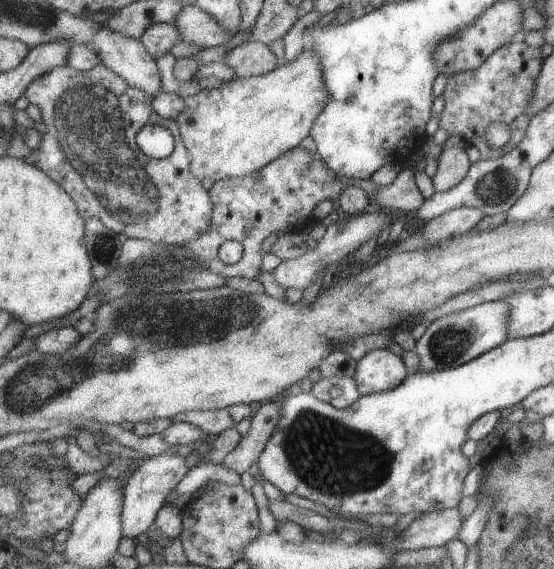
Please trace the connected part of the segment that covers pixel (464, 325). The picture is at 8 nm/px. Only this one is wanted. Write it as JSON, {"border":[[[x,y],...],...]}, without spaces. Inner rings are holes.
{"border":[[[505,300],[484,302],[473,307],[450,313],[427,323],[425,333],[416,341],[419,369],[425,372],[441,371],[464,365],[466,362],[489,352],[507,342],[509,304]]]}

